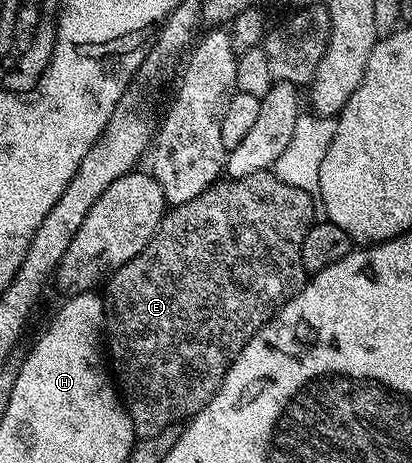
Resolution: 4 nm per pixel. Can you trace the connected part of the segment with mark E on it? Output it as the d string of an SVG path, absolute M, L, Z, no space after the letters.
M265 171L234 177L231 179L217 180L202 195L190 199L181 205L173 205L165 212L160 220L160 226L154 231L150 243L130 259L118 271L114 271L106 282L103 290L104 298L104 324L106 326L106 353L110 358L110 369L118 382L119 392L126 402L128 414L132 417L132 426L137 438L158 435L171 425L179 425L187 422L220 389L222 379L228 368L234 363L234 359L246 347L248 340L266 324L274 314L285 305L303 287L306 274L302 267L302 239L306 239L306 231L314 224L312 217L312 205L314 199L306 195L306 191L298 191L298 187L290 187L282 183L282 179L276 177L275 172Z

